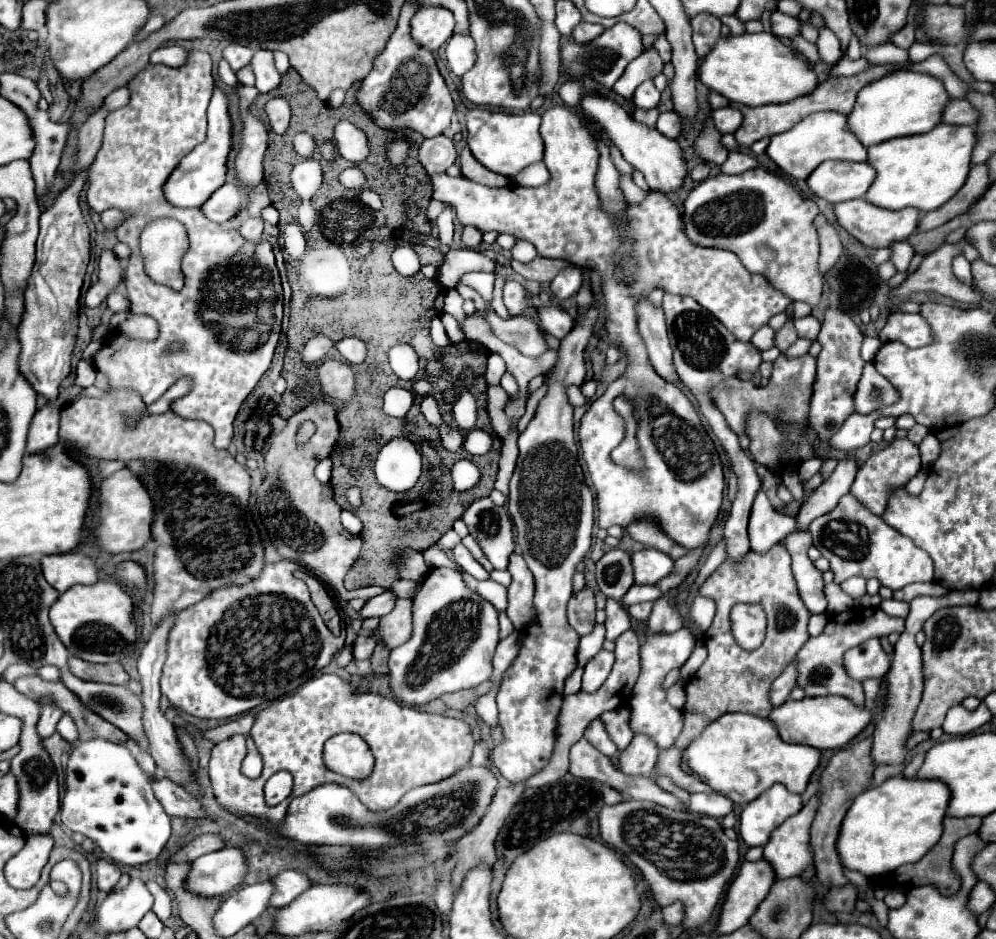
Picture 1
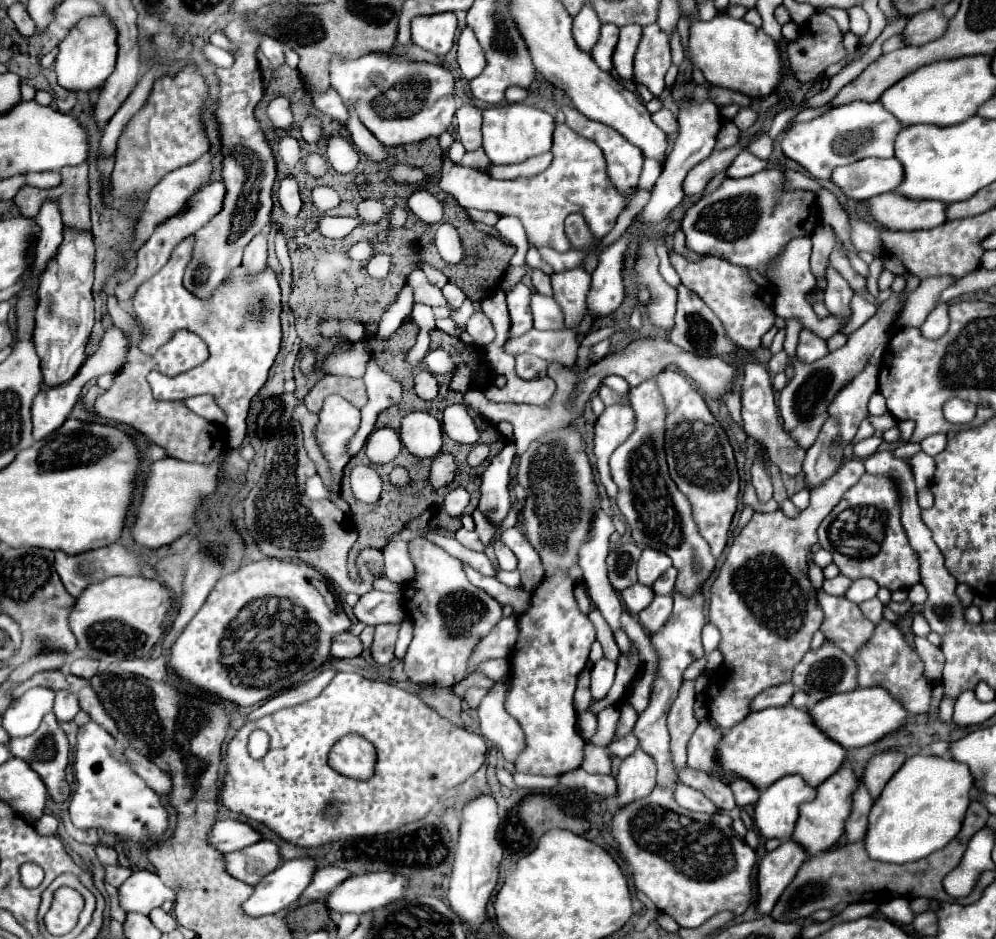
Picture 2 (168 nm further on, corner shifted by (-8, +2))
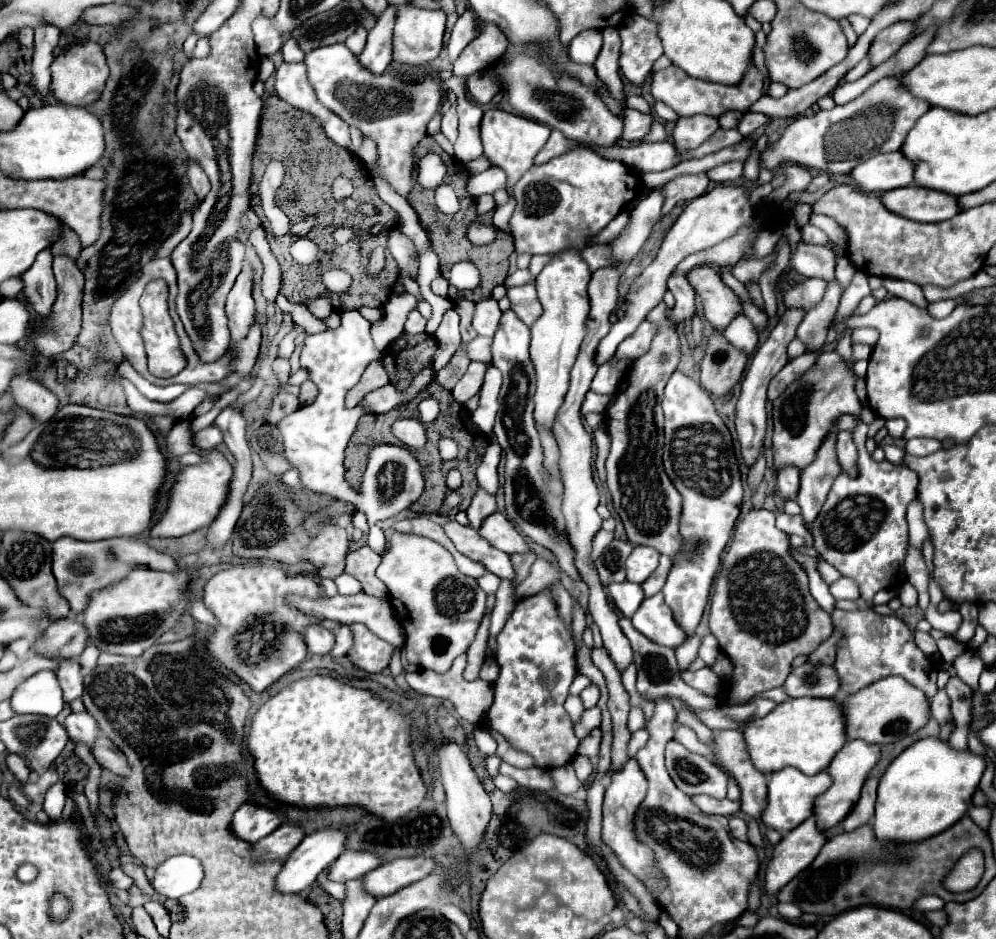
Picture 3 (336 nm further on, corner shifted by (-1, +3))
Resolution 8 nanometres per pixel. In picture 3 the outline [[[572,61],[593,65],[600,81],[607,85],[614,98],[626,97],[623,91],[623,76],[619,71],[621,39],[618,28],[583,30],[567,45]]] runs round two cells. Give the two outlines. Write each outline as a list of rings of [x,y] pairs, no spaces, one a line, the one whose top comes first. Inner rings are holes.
[[[618,28],[602,29],[603,44],[599,55],[593,64],[600,81],[607,85],[608,91],[614,98],[626,97],[623,91],[623,76],[619,71],[619,56],[621,52],[621,39]]]
[[[596,29],[583,30],[574,36],[567,45],[572,61],[583,65],[593,65],[603,44],[602,31]]]

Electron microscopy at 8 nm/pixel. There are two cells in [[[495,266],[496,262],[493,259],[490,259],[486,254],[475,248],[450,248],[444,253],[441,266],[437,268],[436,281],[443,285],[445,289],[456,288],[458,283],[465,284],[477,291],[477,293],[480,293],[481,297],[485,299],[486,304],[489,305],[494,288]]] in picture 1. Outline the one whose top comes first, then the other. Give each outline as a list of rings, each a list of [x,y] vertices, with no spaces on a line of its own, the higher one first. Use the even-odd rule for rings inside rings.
[[[475,248],[448,249],[441,266],[437,268],[436,281],[443,288],[456,288],[461,276],[471,272],[495,274],[496,262]]]
[[[471,272],[466,275],[462,275],[459,283],[465,284],[477,291],[477,293],[480,293],[481,297],[485,299],[486,304],[489,305],[493,294],[494,279],[495,274]]]

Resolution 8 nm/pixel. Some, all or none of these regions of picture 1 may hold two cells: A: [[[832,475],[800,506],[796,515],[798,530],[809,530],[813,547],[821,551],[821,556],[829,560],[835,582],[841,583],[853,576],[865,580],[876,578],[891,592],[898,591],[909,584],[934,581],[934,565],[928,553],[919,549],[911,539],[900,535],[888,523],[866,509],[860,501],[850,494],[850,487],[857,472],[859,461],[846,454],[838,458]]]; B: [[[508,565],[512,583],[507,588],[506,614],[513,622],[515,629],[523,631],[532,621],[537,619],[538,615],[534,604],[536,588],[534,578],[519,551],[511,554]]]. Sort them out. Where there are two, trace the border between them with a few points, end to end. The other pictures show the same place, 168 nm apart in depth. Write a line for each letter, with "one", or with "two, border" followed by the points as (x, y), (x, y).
A: two, border (849, 493), (847, 492), (828, 512), (817, 516), (808, 525), (808, 529)
B: one

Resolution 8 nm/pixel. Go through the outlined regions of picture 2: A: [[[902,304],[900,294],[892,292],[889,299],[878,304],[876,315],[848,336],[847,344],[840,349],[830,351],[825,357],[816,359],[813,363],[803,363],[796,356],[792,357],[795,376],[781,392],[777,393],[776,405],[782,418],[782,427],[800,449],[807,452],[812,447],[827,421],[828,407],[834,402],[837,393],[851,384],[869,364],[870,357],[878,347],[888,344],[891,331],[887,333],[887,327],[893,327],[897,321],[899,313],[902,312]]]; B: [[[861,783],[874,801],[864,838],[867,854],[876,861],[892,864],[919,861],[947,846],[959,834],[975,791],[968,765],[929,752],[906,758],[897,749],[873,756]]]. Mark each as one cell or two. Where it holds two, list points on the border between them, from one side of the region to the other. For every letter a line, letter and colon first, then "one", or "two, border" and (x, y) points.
A: one
B: two, border (906, 758), (884, 785), (880, 795), (874, 801)

